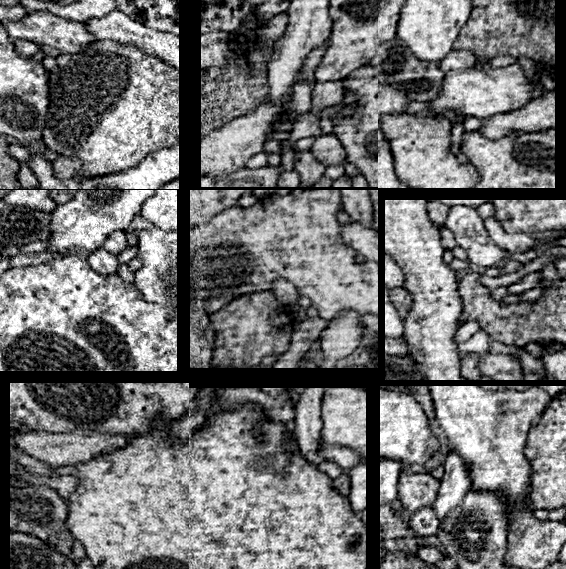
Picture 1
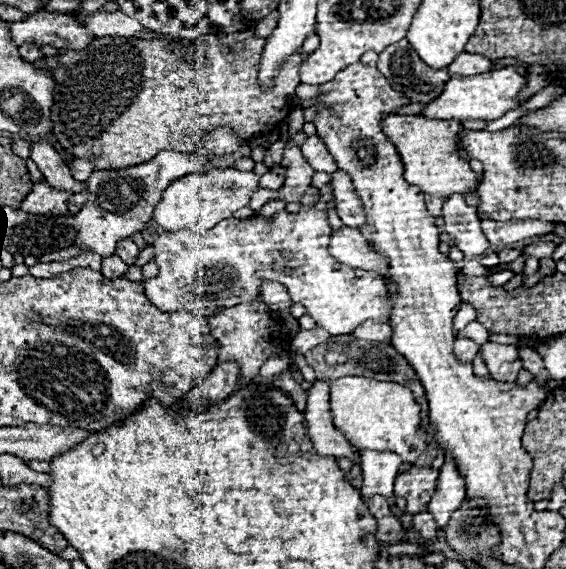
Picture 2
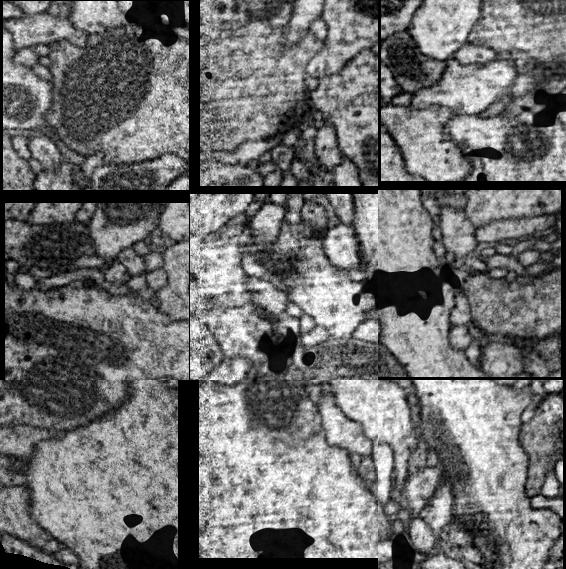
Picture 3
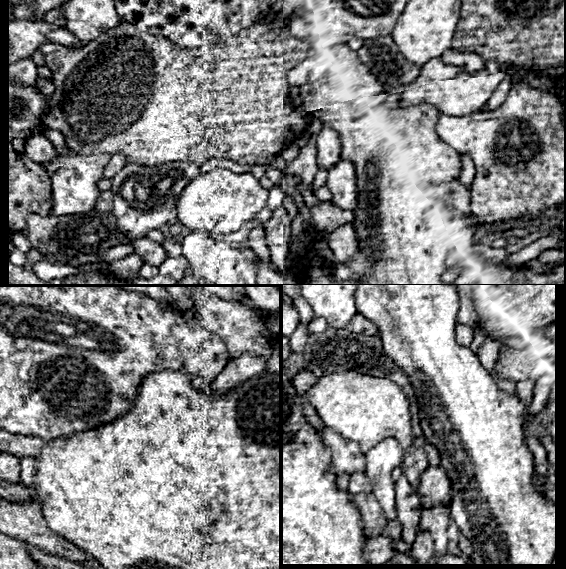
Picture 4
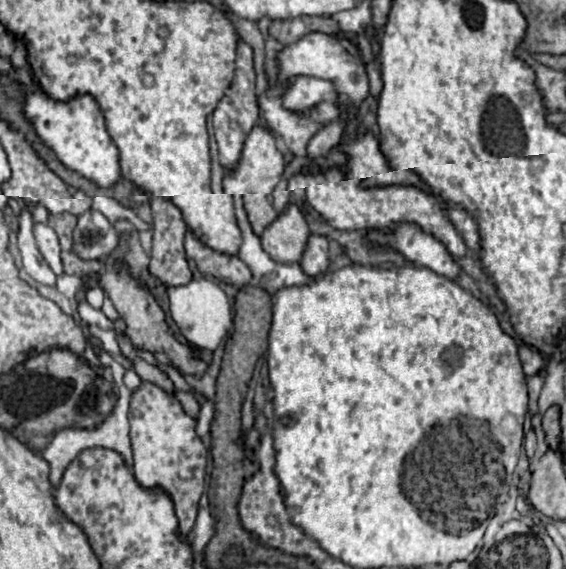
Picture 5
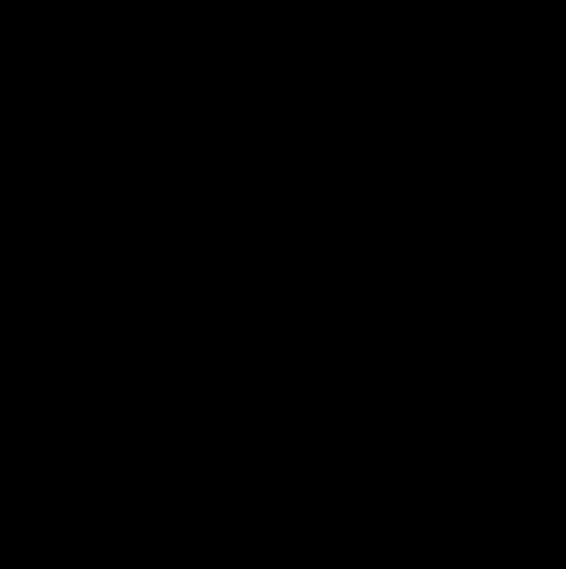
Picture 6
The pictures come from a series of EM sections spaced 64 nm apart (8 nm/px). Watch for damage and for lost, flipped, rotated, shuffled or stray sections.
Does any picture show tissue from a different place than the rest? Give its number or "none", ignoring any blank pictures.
5

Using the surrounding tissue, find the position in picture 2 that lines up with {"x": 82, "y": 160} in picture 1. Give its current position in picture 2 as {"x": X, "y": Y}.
{"x": 92, "y": 161}

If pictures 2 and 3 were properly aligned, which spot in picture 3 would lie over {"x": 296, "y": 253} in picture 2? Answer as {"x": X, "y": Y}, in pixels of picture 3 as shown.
{"x": 297, "y": 257}

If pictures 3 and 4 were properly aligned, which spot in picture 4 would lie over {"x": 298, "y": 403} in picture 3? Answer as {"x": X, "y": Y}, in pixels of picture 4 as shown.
{"x": 289, "y": 414}

